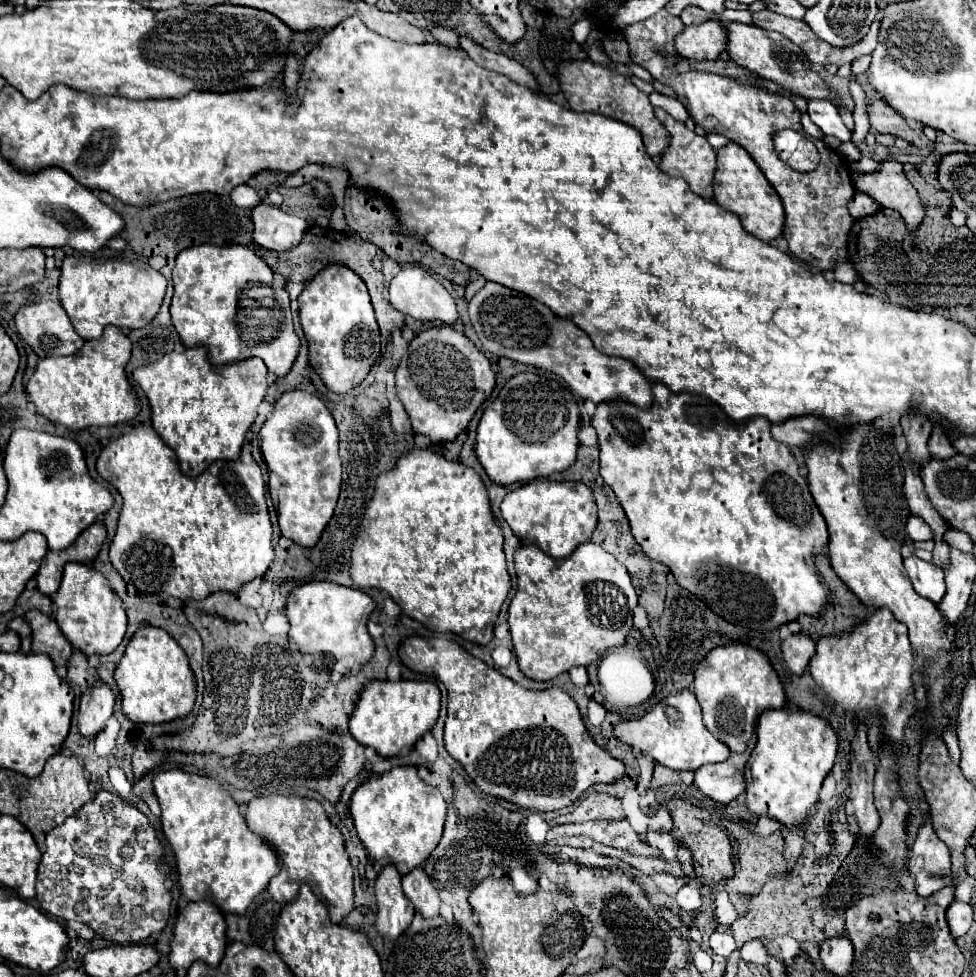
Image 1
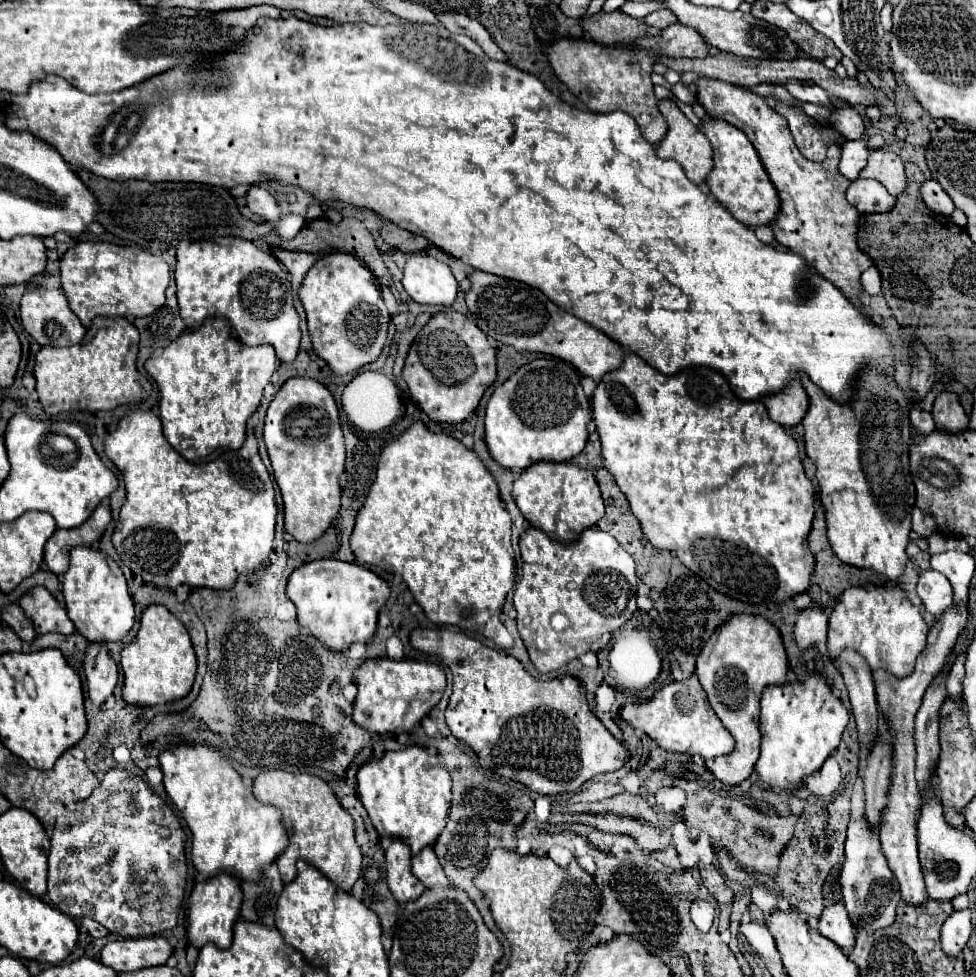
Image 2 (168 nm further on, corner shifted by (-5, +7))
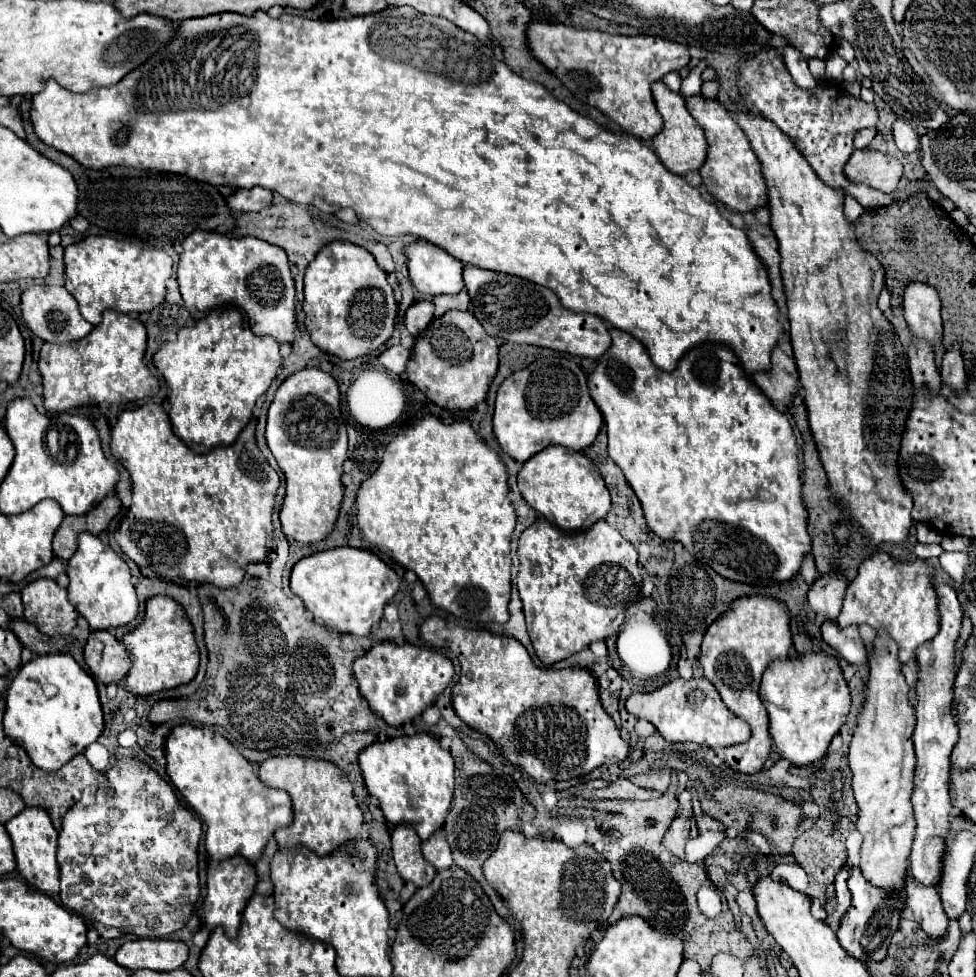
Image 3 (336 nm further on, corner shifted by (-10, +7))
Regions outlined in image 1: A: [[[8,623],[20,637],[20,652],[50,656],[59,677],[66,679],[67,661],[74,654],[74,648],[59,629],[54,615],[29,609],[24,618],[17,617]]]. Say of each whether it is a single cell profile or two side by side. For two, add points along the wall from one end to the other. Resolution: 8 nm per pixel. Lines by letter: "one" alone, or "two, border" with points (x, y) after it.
A: two, border (25, 618), (31, 631), (32, 652)

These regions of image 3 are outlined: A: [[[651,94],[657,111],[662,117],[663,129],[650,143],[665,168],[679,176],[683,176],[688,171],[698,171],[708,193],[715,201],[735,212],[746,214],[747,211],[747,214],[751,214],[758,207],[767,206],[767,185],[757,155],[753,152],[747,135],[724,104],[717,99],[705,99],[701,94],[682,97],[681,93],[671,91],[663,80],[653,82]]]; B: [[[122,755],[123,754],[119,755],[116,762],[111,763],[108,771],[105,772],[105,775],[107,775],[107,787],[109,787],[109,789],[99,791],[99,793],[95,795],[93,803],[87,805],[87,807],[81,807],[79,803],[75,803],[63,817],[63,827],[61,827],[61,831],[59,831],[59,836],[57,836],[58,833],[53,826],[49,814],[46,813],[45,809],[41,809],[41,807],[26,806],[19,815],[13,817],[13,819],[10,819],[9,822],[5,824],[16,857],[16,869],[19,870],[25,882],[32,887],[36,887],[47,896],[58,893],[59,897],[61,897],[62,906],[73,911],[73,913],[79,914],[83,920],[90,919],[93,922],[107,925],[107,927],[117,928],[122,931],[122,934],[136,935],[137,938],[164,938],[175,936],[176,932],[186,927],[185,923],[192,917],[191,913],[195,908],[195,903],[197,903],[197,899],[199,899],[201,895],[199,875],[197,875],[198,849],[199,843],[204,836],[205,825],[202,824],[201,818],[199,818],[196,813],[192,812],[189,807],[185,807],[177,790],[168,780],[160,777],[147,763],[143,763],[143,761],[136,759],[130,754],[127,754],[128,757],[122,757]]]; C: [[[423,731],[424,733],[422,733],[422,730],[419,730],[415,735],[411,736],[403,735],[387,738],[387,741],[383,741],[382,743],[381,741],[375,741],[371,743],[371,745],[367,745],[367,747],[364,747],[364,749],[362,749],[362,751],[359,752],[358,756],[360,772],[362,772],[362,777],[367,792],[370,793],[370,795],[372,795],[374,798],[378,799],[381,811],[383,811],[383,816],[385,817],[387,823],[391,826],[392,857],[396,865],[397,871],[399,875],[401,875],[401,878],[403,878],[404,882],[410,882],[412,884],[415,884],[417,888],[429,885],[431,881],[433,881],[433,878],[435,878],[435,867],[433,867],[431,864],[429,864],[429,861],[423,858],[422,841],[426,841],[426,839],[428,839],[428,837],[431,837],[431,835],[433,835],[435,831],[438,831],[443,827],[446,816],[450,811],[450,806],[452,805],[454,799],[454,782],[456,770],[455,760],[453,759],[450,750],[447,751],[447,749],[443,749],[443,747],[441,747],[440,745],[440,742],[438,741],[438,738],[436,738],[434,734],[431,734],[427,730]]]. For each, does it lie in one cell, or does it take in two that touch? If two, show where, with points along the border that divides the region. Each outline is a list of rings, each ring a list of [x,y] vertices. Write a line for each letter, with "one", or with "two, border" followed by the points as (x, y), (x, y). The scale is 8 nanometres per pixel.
A: two, border (684, 97), (685, 106), (692, 118), (700, 126), (706, 141), (706, 154), (698, 170)
B: two, border (58, 836), (56, 861), (59, 868), (59, 893)
C: two, border (391, 827), (396, 824), (408, 824), (421, 841)

